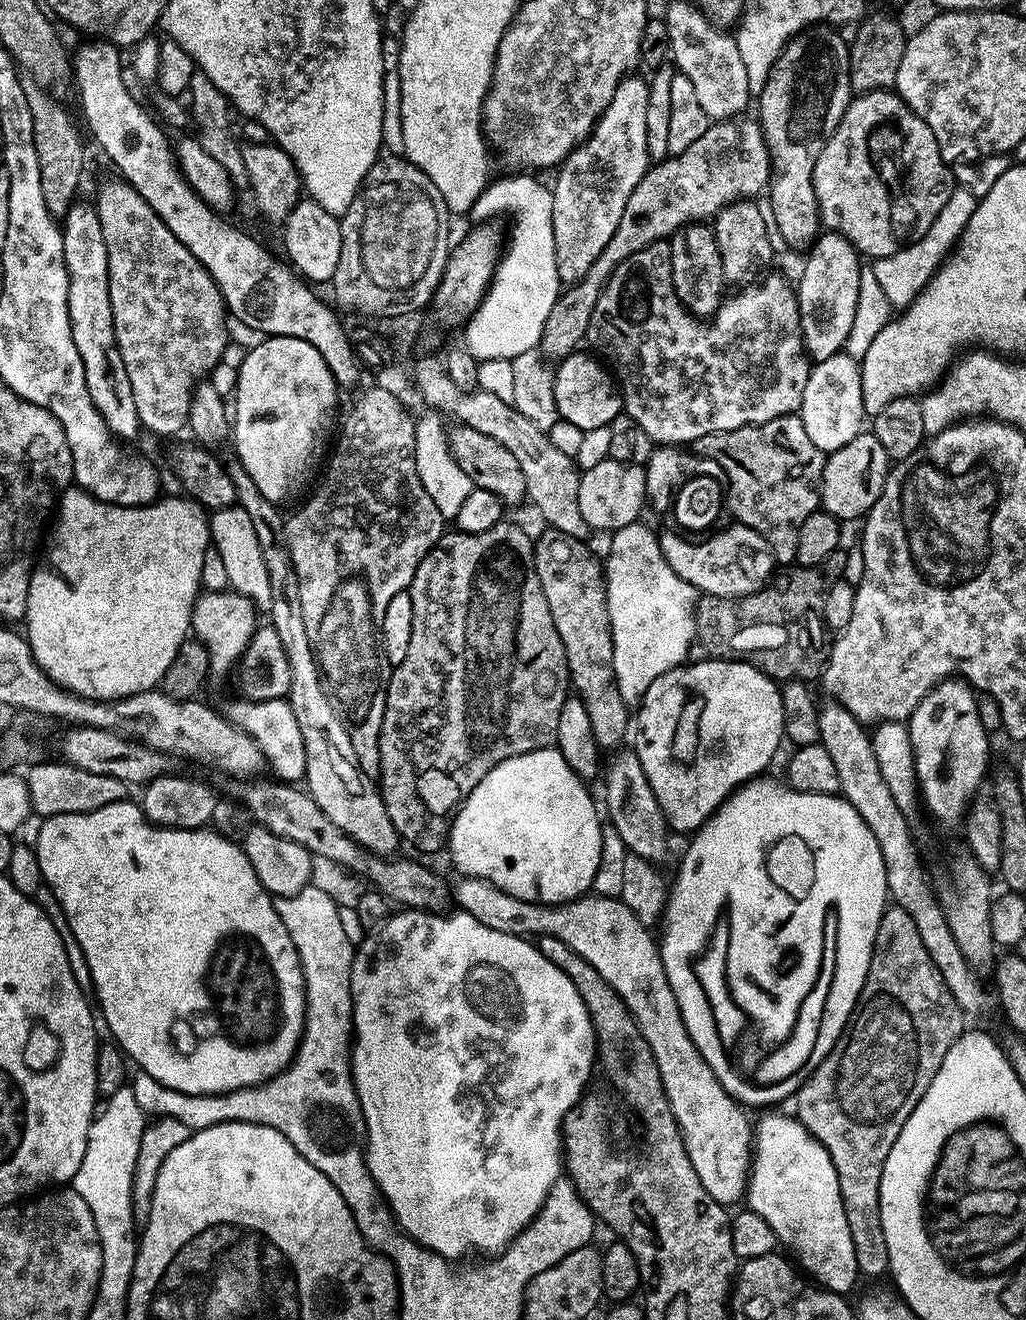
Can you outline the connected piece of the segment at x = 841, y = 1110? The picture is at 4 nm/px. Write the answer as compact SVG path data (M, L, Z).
M895 906L885 907L883 913L884 917L878 926L876 944L872 951L870 970L864 983L864 989L860 992L859 1005L844 1035L840 1037L839 1042L830 1050L830 1054L824 1057L824 1061L816 1066L811 1076L801 1084L794 1097L794 1103L796 1103L794 1115L796 1119L803 1122L806 1130L810 1130L810 1134L814 1134L814 1138L818 1138L818 1142L822 1142L822 1146L826 1146L826 1150L834 1162L834 1170L838 1170L838 1186L842 1190L846 1218L850 1222L850 1230L853 1234L861 1234L860 1232L866 1231L868 1224L873 1230L879 1229L880 1183L882 1182L882 1170L886 1166L886 1158L890 1154L894 1142L898 1142L898 1134L902 1134L902 1126L906 1126L910 1114L914 1114L918 1102L922 1102L930 1082L934 1082L934 1074L938 1074L938 1070L946 1058L946 1050L950 1050L950 1046L954 1046L954 1042L966 1031L966 1024L964 1024L966 1015L959 1008L954 995L947 989L946 982L943 981L942 974L939 973L938 966L935 965L932 956L933 949L928 948L922 942L922 937L918 934L918 926L914 926L914 921L910 918L910 914L906 914L906 910Z

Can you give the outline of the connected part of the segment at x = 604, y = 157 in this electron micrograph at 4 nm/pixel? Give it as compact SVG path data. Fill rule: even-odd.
M636 74L625 76L624 81L618 86L618 90L614 90L614 98L610 98L610 106L606 106L606 110L601 114L598 121L592 128L592 132L588 135L587 140L583 144L578 145L575 150L565 158L564 163L559 165L558 171L555 173L556 184L552 188L552 201L554 202L554 214L552 221L554 222L554 258L558 266L558 278L561 285L571 286L577 284L590 270L590 266L594 266L594 262L598 258L598 254L602 254L602 250L606 250L606 242L610 242L610 238L614 238L614 230L618 230L618 218L622 218L622 210L626 210L626 202L630 198L630 194L634 194L634 186L638 186L638 182L648 173L650 167L650 151L647 148L646 138L646 106L648 96L647 79L639 80Z

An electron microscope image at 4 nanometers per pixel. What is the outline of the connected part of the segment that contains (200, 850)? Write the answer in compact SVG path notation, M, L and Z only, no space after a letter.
M124 799L114 802L112 805L102 806L88 813L66 813L57 816L47 817L43 821L41 828L36 832L36 842L34 841L34 849L38 858L38 864L41 867L43 883L49 888L52 887L52 896L60 903L60 908L64 911L64 920L68 923L68 928L72 931L72 936L76 939L76 944L80 947L80 952L84 955L84 964L88 967L88 972L92 975L92 984L96 987L96 1000L99 1015L102 1017L102 1024L112 1031L111 1038L118 1045L124 1056L134 1065L140 1067L139 1071L145 1076L154 1078L158 1082L162 1082L162 1086L170 1086L170 1090L178 1090L182 1094L206 1094L207 1096L217 1096L223 1092L233 1092L234 1090L242 1090L243 1088L257 1088L260 1084L264 1084L267 1080L272 1080L279 1072L291 1064L292 1059L296 1057L296 1049L300 1047L300 1037L304 1035L304 1021L306 1019L306 1009L308 1003L304 997L304 970L300 965L300 955L286 926L282 922L282 918L278 914L273 897L260 884L258 874L254 872L250 858L244 852L243 847L235 840L228 840L215 830L209 830L207 827L196 829L174 829L161 828L156 824L152 824L143 812L141 805L131 799Z

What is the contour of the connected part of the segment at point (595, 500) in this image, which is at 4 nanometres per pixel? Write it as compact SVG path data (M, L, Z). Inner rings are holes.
M611 458L598 462L598 466L590 466L583 469L580 474L578 486L578 510L582 510L582 518L588 523L589 529L601 528L605 534L611 534L617 528L630 526L641 519L640 511L648 500L648 487L646 486L646 474L639 464L623 464Z

